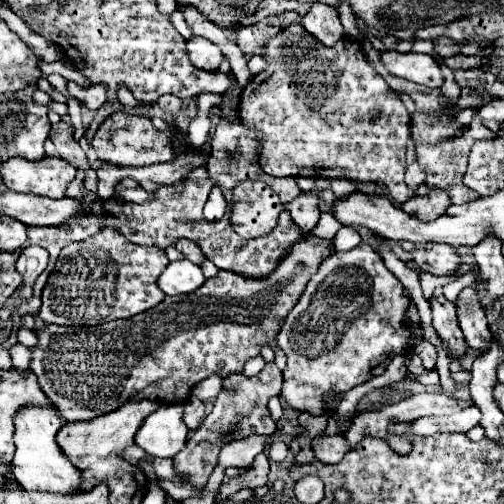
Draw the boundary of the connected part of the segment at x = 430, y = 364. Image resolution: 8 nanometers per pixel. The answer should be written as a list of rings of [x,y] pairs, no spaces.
[[[422,338],[418,341],[414,352],[420,357],[422,364],[425,365],[427,369],[433,369],[433,367],[435,367],[438,354],[436,348],[426,339]]]

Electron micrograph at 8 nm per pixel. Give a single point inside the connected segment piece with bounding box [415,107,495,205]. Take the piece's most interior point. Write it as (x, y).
(444, 163)

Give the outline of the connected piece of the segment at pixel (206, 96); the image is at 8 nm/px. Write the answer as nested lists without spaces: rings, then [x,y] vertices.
[[[201,93],[197,97],[197,103],[199,103],[199,109],[201,111],[209,111],[211,107],[219,105],[223,101],[223,95],[213,95],[213,93]]]

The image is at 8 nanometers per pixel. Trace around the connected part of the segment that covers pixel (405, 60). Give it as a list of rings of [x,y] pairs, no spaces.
[[[385,49],[379,51],[379,59],[383,67],[395,77],[403,77],[433,89],[437,89],[443,83],[443,75],[439,71],[437,61],[427,53],[415,53],[415,51],[399,53],[393,49]]]

